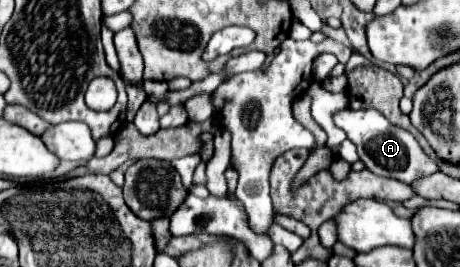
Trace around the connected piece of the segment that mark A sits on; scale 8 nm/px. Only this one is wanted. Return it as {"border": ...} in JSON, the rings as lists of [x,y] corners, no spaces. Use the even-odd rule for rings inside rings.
{"border":[[[344,108],[344,110],[338,110],[332,116],[332,120],[338,128],[342,128],[346,132],[348,140],[352,140],[356,144],[360,160],[366,164],[366,168],[378,176],[396,178],[400,182],[412,184],[418,178],[424,178],[424,176],[438,170],[436,162],[432,162],[432,158],[428,158],[424,154],[424,150],[420,148],[416,138],[408,130],[390,124],[378,110]]]}

